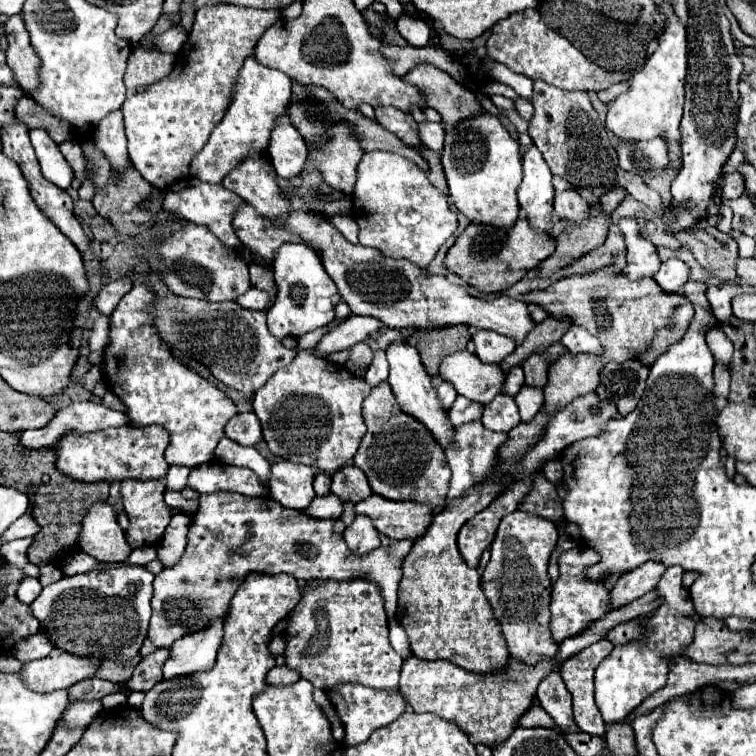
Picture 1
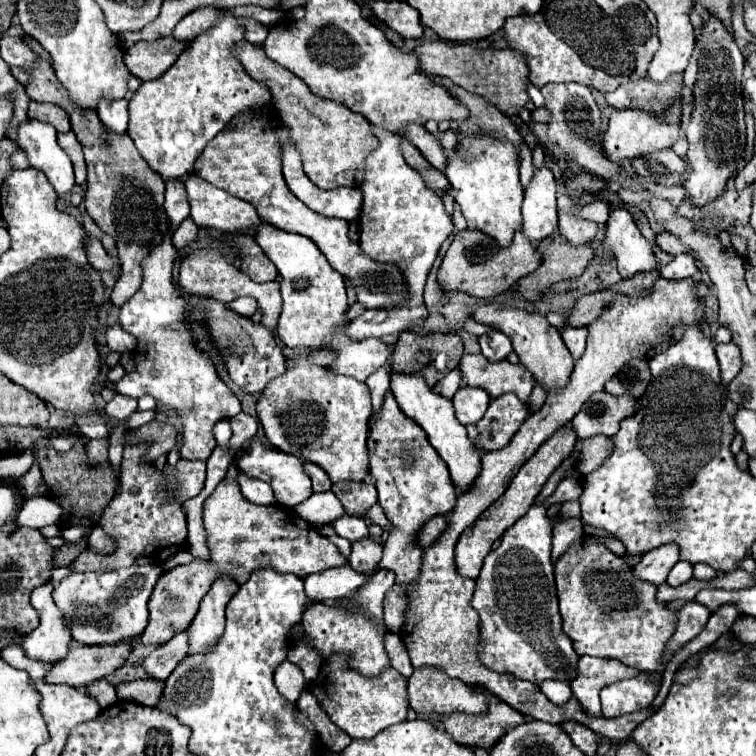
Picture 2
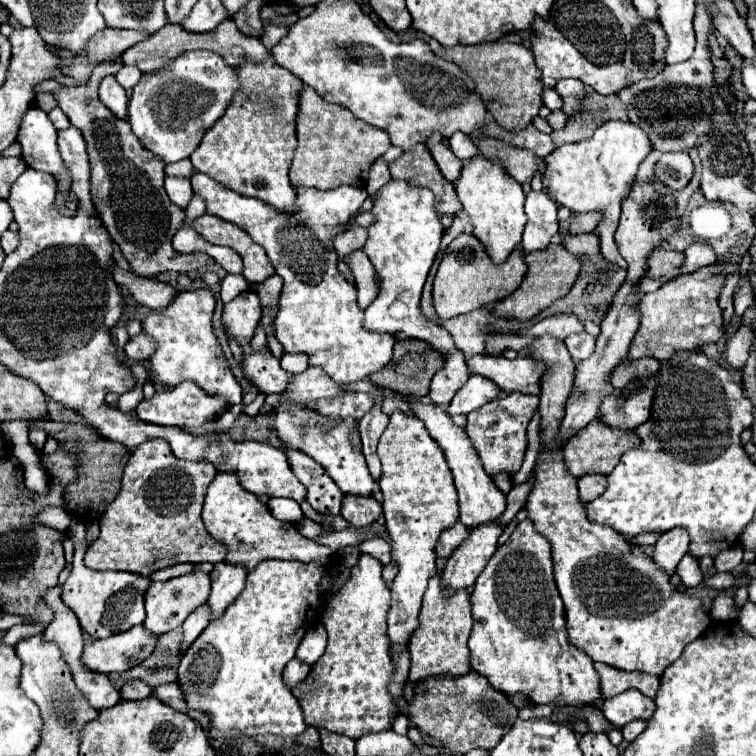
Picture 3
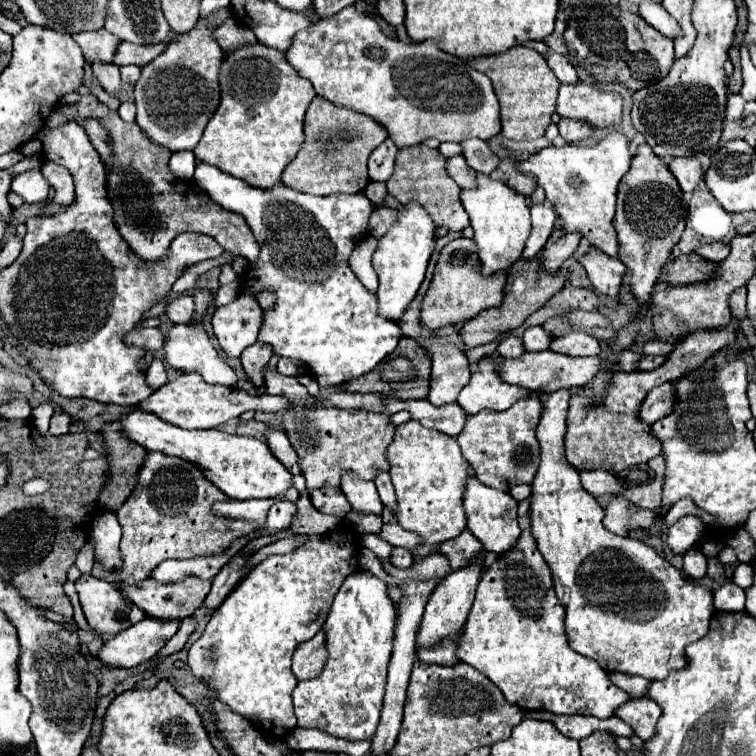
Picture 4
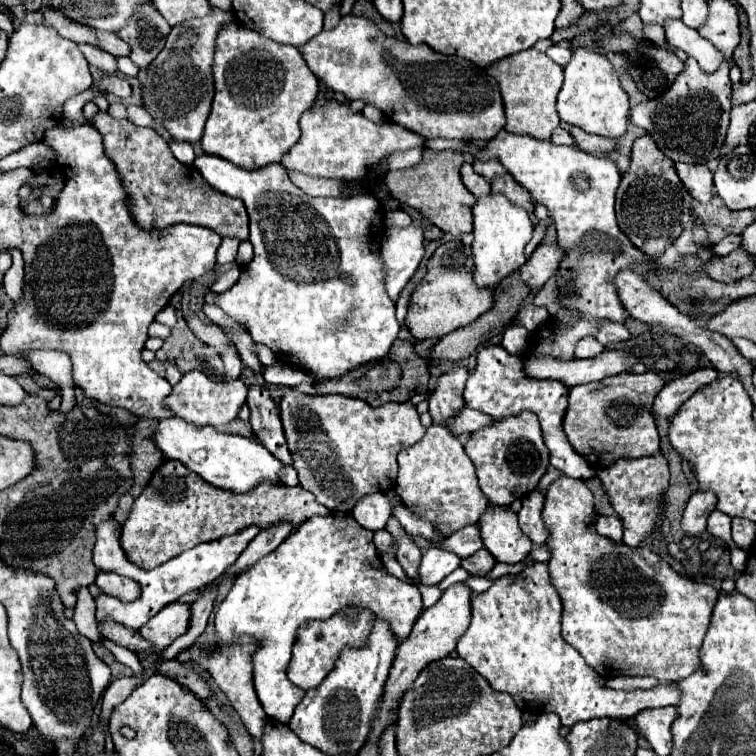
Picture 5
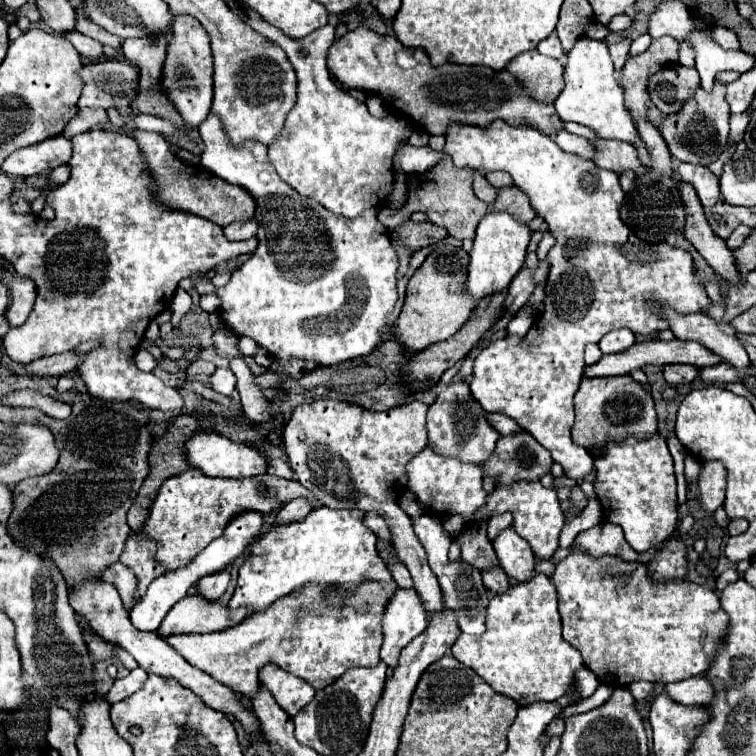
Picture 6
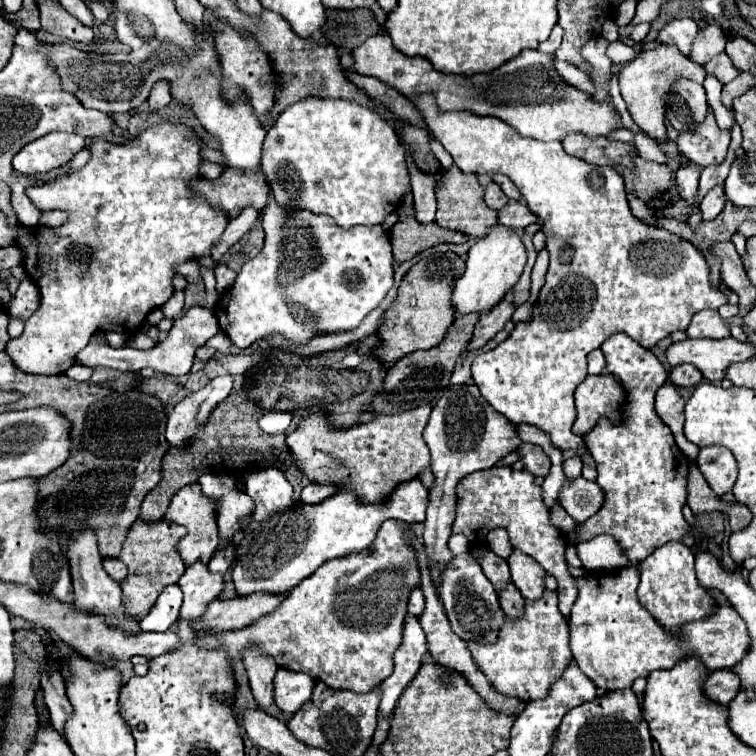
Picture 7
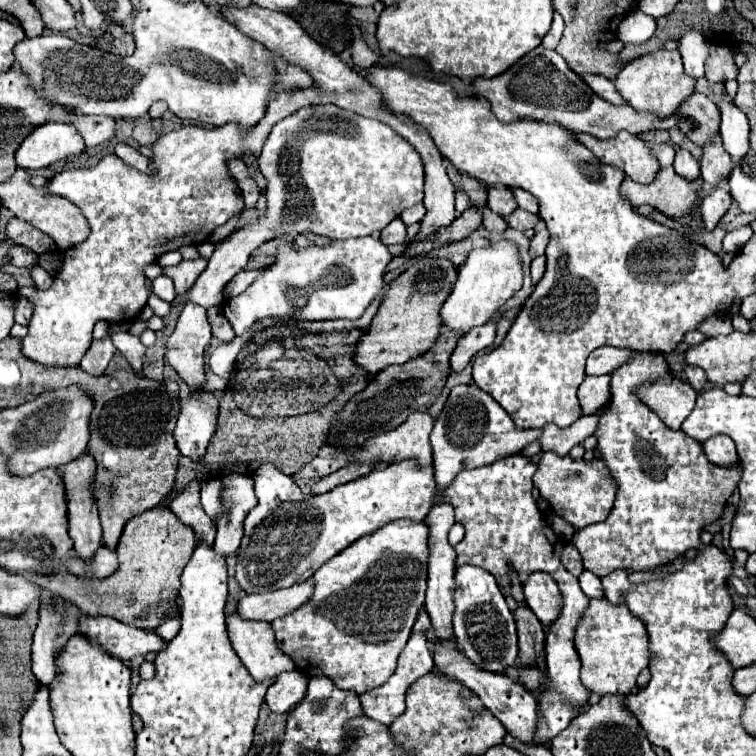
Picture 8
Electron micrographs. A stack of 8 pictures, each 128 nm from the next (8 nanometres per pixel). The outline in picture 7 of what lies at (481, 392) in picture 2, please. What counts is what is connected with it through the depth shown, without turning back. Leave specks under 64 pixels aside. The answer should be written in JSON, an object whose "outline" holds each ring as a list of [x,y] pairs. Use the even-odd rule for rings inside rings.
{"outline":[[[420,94],[412,100],[412,104],[424,118],[430,134],[446,148],[448,154],[452,154],[462,172],[496,174],[492,180],[506,192],[508,198],[522,200],[524,196],[528,208],[542,220],[546,250],[550,252],[546,284],[532,306],[530,322],[518,322],[502,344],[498,344],[492,352],[478,354],[472,362],[472,378],[492,408],[504,414],[510,422],[542,428],[560,450],[580,448],[584,440],[572,432],[572,424],[576,420],[574,390],[586,378],[586,356],[600,348],[604,340],[616,332],[624,332],[644,348],[652,348],[674,330],[686,330],[696,312],[720,308],[728,302],[728,298],[718,286],[712,286],[710,266],[698,248],[664,228],[644,224],[630,212],[624,178],[616,168],[592,166],[576,156],[568,156],[558,140],[540,142],[520,136],[500,118],[478,116],[464,110],[440,112],[432,94]]]}

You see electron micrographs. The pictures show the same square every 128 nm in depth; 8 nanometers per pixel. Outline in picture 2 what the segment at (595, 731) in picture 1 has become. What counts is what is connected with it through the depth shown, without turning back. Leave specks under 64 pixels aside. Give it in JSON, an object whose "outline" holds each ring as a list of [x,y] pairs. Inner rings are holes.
{"outline":[[[582,656],[578,662],[578,676],[570,684],[574,696],[592,712],[592,716],[601,716],[601,702],[598,698],[604,686],[637,676],[639,671],[624,666],[616,660],[600,660],[592,656]]]}

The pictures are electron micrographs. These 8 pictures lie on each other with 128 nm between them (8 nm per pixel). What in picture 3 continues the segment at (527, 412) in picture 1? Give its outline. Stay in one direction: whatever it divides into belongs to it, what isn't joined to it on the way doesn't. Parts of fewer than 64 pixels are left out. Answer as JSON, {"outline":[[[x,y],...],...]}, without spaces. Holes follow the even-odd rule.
{"outline":[[[480,354],[468,360],[468,368],[470,372],[482,374],[488,380],[492,380],[504,392],[538,394],[546,364],[528,356],[524,358],[518,356],[516,360],[508,360],[504,356]]]}

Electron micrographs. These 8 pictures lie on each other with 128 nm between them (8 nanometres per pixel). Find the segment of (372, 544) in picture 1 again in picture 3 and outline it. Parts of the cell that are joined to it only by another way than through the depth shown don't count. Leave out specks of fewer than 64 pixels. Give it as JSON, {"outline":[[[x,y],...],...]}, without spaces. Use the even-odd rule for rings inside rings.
{"outline":[[[362,554],[358,566],[350,570],[350,578],[326,606],[324,616],[324,628],[328,632],[326,652],[312,666],[308,678],[292,688],[292,694],[302,708],[306,726],[326,728],[328,732],[342,734],[352,740],[358,740],[360,736],[370,732],[382,732],[390,728],[390,724],[394,722],[396,708],[392,704],[392,696],[388,694],[388,680],[392,674],[390,640],[386,634],[388,610],[390,610],[390,588],[382,580],[382,564],[370,554]]]}

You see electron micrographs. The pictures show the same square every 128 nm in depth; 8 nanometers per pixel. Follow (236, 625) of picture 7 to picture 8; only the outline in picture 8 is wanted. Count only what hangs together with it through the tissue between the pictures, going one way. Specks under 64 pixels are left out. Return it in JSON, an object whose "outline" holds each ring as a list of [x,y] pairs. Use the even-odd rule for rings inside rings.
{"outline":[[[308,578],[296,586],[268,594],[248,594],[238,602],[238,614],[248,620],[272,622],[304,606],[310,600],[312,592],[314,592],[314,578]]]}

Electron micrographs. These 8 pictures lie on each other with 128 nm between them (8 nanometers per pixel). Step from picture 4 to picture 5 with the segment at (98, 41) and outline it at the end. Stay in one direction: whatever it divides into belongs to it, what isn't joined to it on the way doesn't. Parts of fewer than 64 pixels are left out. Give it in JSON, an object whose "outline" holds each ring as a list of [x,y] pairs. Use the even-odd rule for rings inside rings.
{"outline":[[[46,4],[44,8],[44,20],[56,28],[56,32],[62,36],[62,38],[68,38],[68,40],[74,40],[74,42],[86,42],[86,44],[94,44],[96,46],[96,36],[92,34],[92,30],[84,24],[76,24],[72,22],[66,14],[50,8]]]}

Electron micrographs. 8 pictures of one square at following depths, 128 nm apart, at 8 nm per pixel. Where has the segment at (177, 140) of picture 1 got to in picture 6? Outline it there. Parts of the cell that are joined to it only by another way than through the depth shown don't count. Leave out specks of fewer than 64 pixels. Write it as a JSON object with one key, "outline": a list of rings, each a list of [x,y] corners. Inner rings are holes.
{"outline":[[[188,14],[176,16],[172,22],[172,40],[168,44],[168,54],[164,60],[164,74],[160,88],[164,94],[176,104],[178,112],[182,114],[188,128],[198,128],[202,120],[208,116],[212,106],[212,50],[210,50],[210,36],[202,28],[202,24]]]}

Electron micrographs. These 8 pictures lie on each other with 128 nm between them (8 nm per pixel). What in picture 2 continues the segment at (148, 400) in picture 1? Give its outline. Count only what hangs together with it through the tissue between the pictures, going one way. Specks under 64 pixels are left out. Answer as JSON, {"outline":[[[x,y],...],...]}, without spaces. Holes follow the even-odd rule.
{"outline":[[[170,178],[166,182],[164,208],[170,218],[170,234],[174,230],[176,232],[172,234],[172,242],[170,242],[170,236],[166,236],[164,242],[148,254],[148,258],[142,264],[144,282],[140,290],[122,306],[120,326],[138,338],[138,346],[134,350],[136,372],[124,374],[124,378],[120,378],[114,386],[118,394],[132,396],[132,398],[150,394],[164,406],[164,410],[178,414],[178,418],[184,422],[182,450],[180,450],[180,440],[178,440],[178,444],[167,455],[167,464],[176,466],[180,458],[186,458],[186,460],[208,460],[210,458],[212,450],[216,448],[212,426],[222,418],[236,416],[240,412],[240,400],[220,380],[212,360],[202,350],[196,348],[192,340],[192,330],[186,324],[190,318],[192,306],[186,302],[186,298],[176,290],[176,284],[172,282],[172,266],[180,258],[176,248],[188,246],[198,238],[198,226],[188,216],[190,204],[188,204],[188,194],[186,194],[182,180]]]}

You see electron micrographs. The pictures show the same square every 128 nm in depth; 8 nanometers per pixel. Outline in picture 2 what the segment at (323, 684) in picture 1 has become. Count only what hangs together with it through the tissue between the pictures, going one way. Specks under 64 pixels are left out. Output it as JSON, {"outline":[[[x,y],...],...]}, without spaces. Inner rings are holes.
{"outline":[[[378,570],[368,584],[358,588],[354,604],[360,604],[360,610],[348,610],[340,606],[324,606],[314,604],[310,610],[314,614],[304,614],[302,626],[312,640],[312,646],[322,654],[322,658],[330,658],[334,652],[344,652],[350,656],[350,666],[364,676],[376,676],[388,670],[390,662],[384,650],[384,620],[382,620],[382,600],[388,588],[394,584],[392,570]]]}

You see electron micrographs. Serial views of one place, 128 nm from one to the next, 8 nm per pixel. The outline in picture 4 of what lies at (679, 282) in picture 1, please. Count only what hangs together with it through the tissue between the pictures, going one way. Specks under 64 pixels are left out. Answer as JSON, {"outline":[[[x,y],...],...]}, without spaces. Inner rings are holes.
{"outline":[[[712,242],[712,244],[704,244],[700,246],[700,250],[696,250],[702,258],[712,260],[712,262],[720,262],[730,254],[730,244],[724,242]]]}

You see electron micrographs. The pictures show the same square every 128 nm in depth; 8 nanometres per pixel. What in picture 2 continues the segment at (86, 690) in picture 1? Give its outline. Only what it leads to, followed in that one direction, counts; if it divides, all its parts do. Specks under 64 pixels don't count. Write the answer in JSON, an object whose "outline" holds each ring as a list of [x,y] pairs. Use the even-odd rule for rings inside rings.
{"outline":[[[136,680],[116,686],[120,700],[132,700],[144,706],[156,706],[160,702],[162,690],[164,690],[162,680]]]}

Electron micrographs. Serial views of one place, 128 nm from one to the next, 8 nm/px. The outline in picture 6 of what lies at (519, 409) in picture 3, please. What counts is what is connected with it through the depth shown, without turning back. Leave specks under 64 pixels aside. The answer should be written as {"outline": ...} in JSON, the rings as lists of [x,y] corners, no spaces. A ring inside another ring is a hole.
{"outline":[[[520,432],[520,436],[502,436],[496,452],[482,466],[486,476],[496,476],[496,486],[520,480],[534,482],[550,474],[550,452],[528,432]]]}

